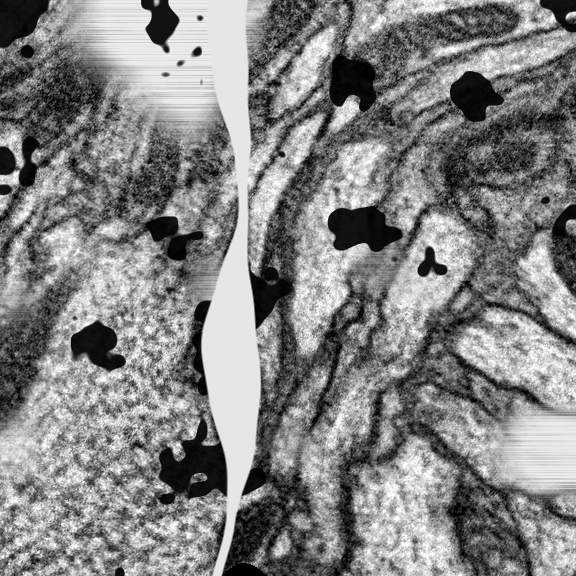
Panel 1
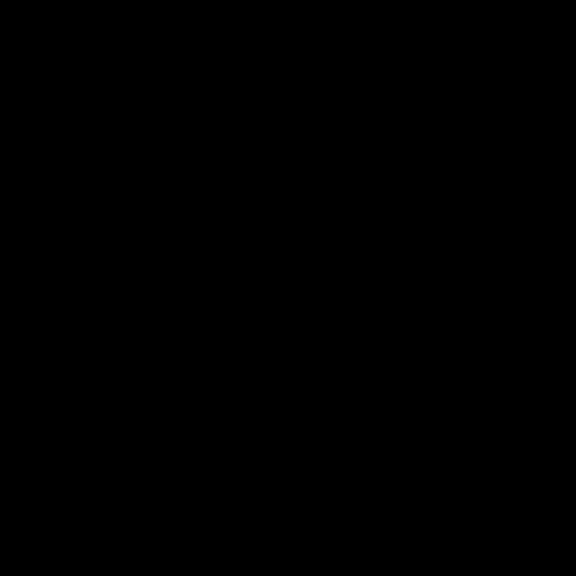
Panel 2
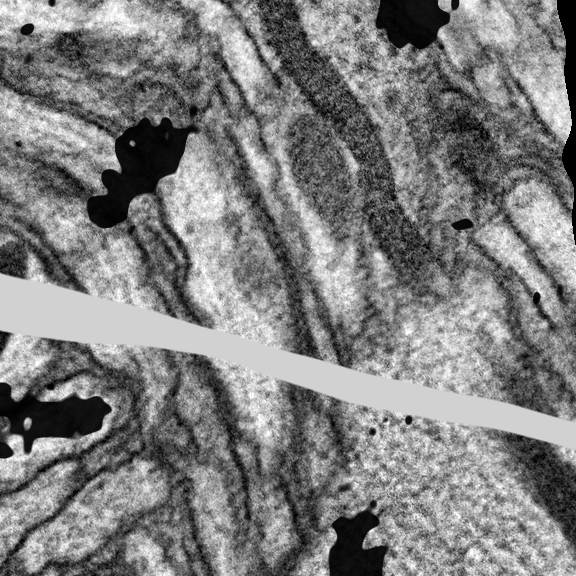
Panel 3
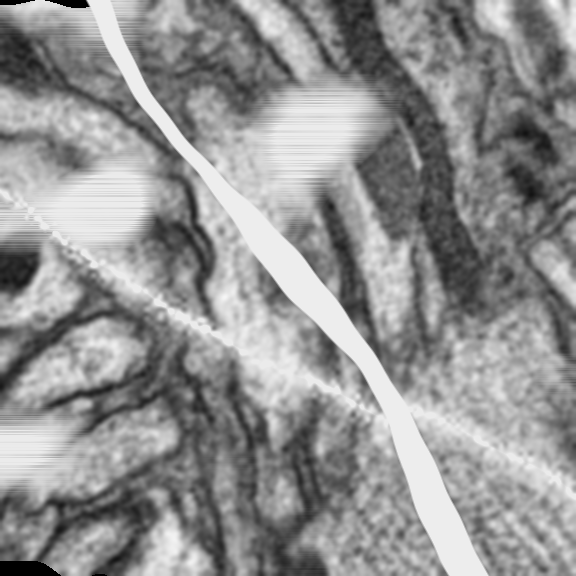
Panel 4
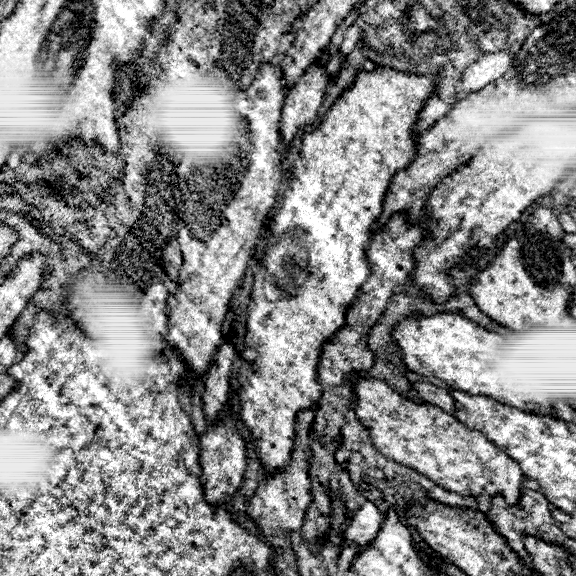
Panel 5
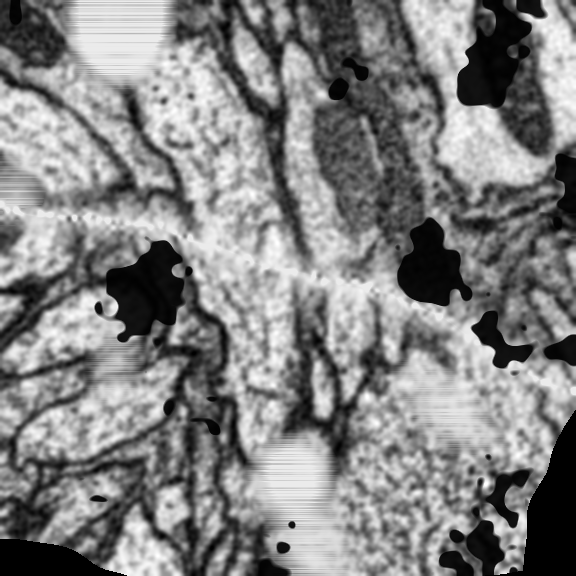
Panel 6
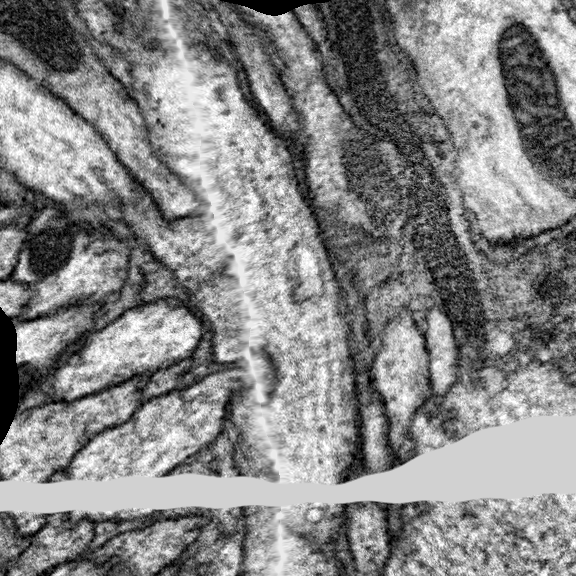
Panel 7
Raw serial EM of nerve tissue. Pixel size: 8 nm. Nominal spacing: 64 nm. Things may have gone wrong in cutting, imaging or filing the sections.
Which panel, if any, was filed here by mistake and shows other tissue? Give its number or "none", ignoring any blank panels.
none

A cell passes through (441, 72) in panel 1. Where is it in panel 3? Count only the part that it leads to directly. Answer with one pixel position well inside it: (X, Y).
(80, 92)

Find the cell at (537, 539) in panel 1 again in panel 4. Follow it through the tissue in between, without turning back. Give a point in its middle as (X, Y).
(30, 535)

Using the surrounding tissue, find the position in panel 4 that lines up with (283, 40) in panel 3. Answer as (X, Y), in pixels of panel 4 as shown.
(354, 39)

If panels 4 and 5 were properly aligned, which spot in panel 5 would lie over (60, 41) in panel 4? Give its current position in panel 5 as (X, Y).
(513, 29)

